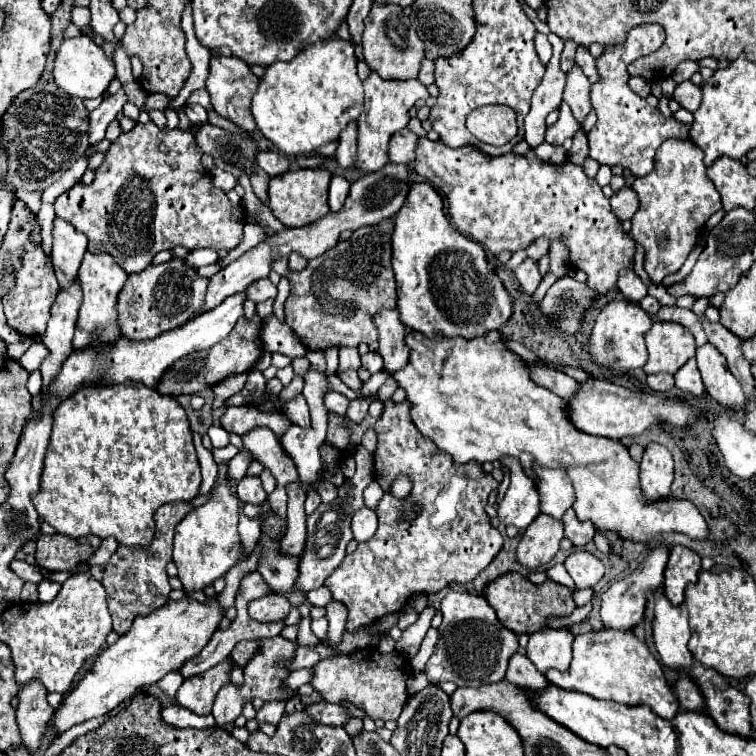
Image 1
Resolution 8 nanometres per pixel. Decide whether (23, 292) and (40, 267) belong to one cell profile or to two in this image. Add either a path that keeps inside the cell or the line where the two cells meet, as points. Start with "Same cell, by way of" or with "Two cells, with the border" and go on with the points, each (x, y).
Same cell, by way of (30, 281)

